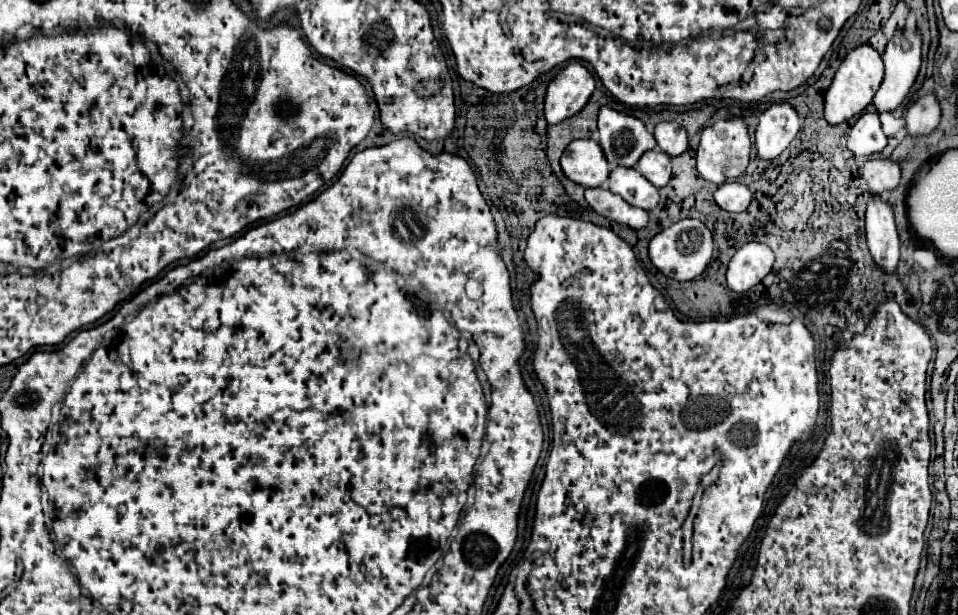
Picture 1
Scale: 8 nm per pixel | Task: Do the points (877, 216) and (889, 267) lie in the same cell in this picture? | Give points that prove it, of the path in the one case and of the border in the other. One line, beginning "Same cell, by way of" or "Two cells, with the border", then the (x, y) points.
Same cell, by way of (892, 256)

